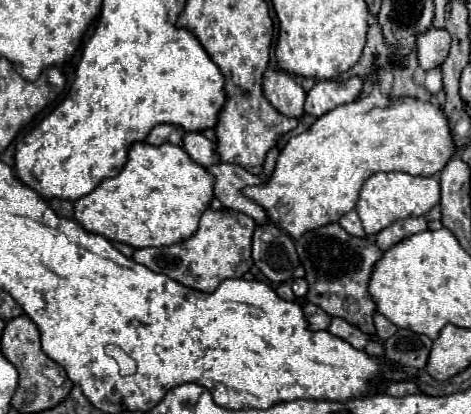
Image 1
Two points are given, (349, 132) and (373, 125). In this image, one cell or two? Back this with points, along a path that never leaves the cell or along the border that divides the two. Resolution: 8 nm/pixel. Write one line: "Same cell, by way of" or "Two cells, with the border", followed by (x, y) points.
Same cell, by way of (359, 126)

